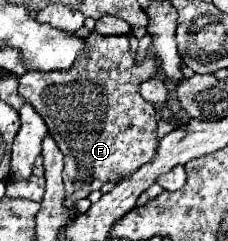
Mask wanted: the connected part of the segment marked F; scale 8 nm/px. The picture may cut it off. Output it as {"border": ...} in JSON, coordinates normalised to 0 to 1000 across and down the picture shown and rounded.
{"border":[[[408,133],[373,158],[373,207],[338,266],[303,290],[232,290],[232,299],[118,299],[83,315],[83,398],[101,398],[154,465],[197,498],[215,556],[241,573],[259,622],[285,647],[276,747],[294,788],[320,788],[311,813],[285,822],[285,855],[320,855],[338,830],[382,822],[408,788],[443,788],[461,755],[531,755],[548,730],[575,730],[618,697],[645,664],[671,656],[689,622],[689,490],[671,440],[610,390],[618,332],[689,315],[689,249],[667,187],[645,203],[645,241],[627,266],[592,257],[592,224],[566,216],[566,149],[496,141],[452,149]]]}

